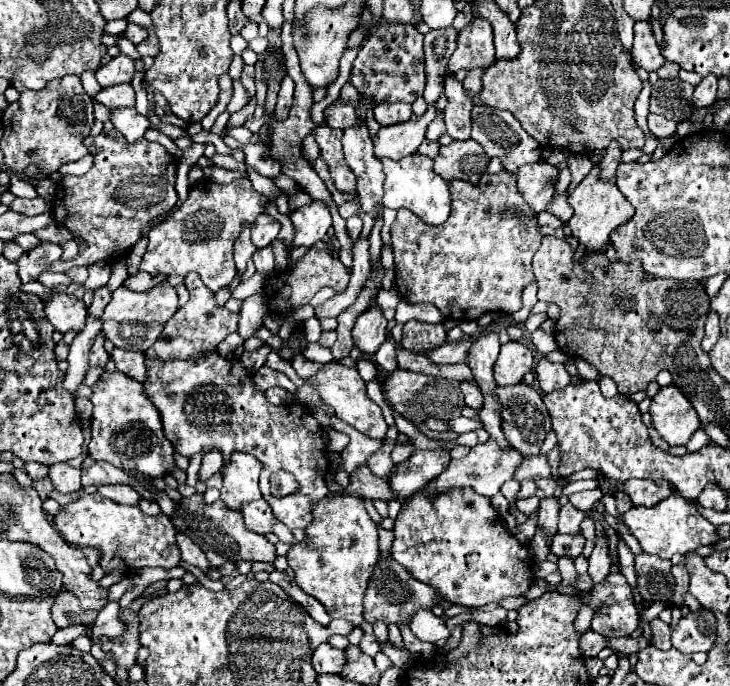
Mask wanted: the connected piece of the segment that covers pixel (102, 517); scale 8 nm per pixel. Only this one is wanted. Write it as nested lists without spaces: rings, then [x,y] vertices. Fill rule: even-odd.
[[[100,493],[94,495],[80,495],[78,501],[62,507],[60,513],[54,517],[54,525],[60,535],[78,547],[96,547],[100,549],[100,567],[110,573],[120,569],[124,573],[134,573],[144,567],[160,567],[172,569],[180,563],[180,549],[174,539],[174,525],[166,515],[144,515],[142,509],[120,505],[108,501]]]

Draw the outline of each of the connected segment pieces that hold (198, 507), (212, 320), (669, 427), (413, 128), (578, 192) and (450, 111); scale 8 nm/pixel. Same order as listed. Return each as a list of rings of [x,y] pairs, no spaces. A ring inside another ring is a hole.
[[[192,495],[188,499],[182,499],[178,503],[178,509],[186,509],[188,511],[176,511],[172,521],[176,525],[176,529],[180,529],[182,533],[194,533],[198,537],[192,537],[192,541],[196,545],[200,545],[200,549],[206,553],[208,561],[212,567],[220,567],[224,561],[268,561],[272,563],[276,559],[276,547],[258,533],[252,533],[246,525],[244,519],[240,517],[238,511],[230,511],[220,499],[214,503],[204,503],[202,495]]]
[[[196,273],[186,275],[186,289],[190,293],[190,301],[180,307],[174,317],[164,325],[162,335],[156,339],[152,349],[146,351],[146,357],[158,361],[172,361],[172,359],[196,359],[202,357],[204,351],[212,351],[228,333],[238,329],[238,315],[230,313],[226,307],[214,305],[214,293],[202,283]]]
[[[676,385],[662,387],[650,405],[652,425],[668,445],[686,445],[696,429],[700,429],[698,413]]]
[[[428,105],[424,115],[412,115],[408,121],[400,125],[388,125],[378,131],[374,137],[374,153],[376,157],[390,157],[394,161],[418,151],[420,143],[424,141],[426,127],[436,119],[438,109]]]
[[[594,167],[570,193],[568,203],[574,209],[574,215],[566,223],[572,231],[572,237],[578,239],[578,243],[586,249],[586,255],[590,253],[604,253],[606,245],[610,243],[610,235],[614,229],[624,225],[634,217],[634,207],[628,203],[628,199],[620,193],[616,181],[602,181],[598,177],[598,167]]]
[[[448,73],[444,79],[444,93],[448,105],[444,109],[444,121],[448,127],[448,135],[452,139],[468,139],[470,137],[470,109],[472,101],[466,95],[462,83],[456,79],[454,73]]]

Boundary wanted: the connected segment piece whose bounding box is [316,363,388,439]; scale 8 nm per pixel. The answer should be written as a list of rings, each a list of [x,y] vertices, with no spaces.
[[[328,363],[324,371],[320,371],[318,375],[318,385],[320,385],[320,395],[322,399],[336,411],[336,417],[348,425],[352,425],[356,431],[364,433],[366,437],[374,437],[374,439],[382,439],[386,435],[386,421],[382,417],[380,407],[368,397],[366,393],[366,381],[358,375],[356,369],[344,367],[340,363]]]

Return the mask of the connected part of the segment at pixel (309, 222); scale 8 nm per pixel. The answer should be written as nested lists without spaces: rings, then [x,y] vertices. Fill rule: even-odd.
[[[312,201],[306,207],[296,209],[294,213],[290,213],[292,225],[294,225],[294,241],[292,245],[314,245],[316,241],[324,239],[326,231],[332,225],[330,219],[330,211],[322,201]]]

